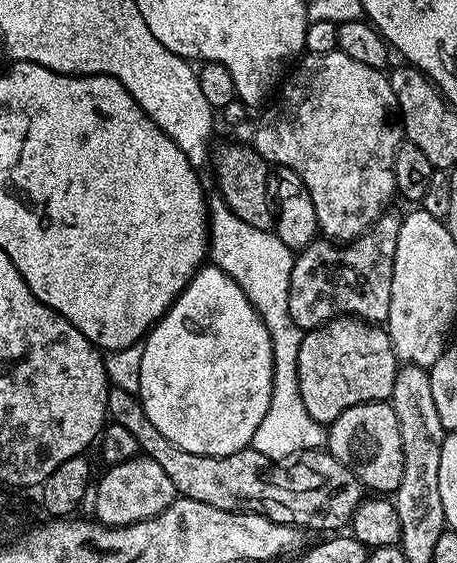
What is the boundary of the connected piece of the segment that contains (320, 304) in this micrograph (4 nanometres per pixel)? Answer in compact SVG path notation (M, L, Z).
M389 209L357 239L338 245L318 237L299 252L291 269L287 309L291 309L291 321L295 321L302 332L322 327L341 315L352 315L355 319L378 325L388 320L391 273L395 269L395 245L399 241L401 221L402 216Z

